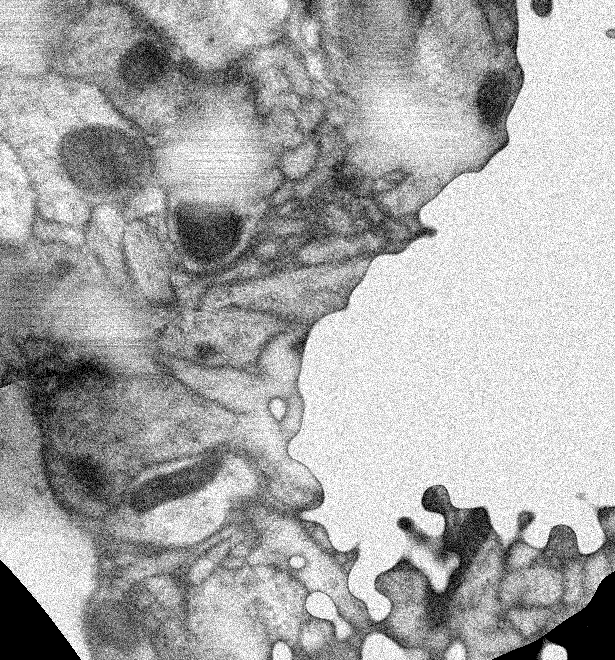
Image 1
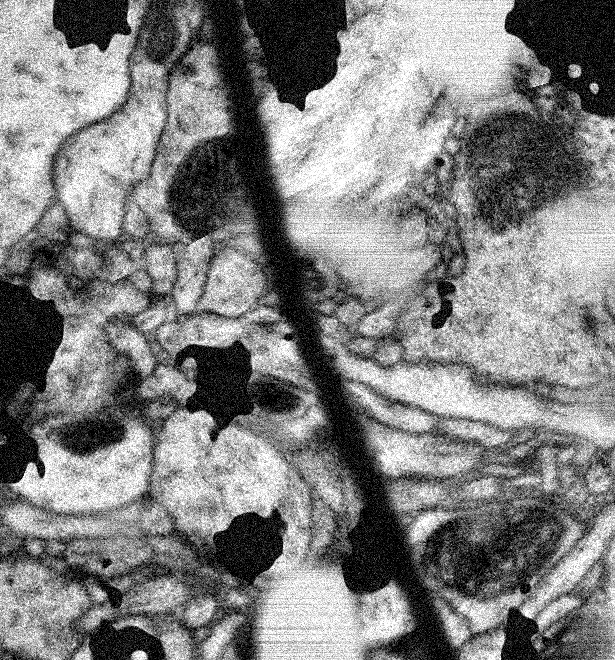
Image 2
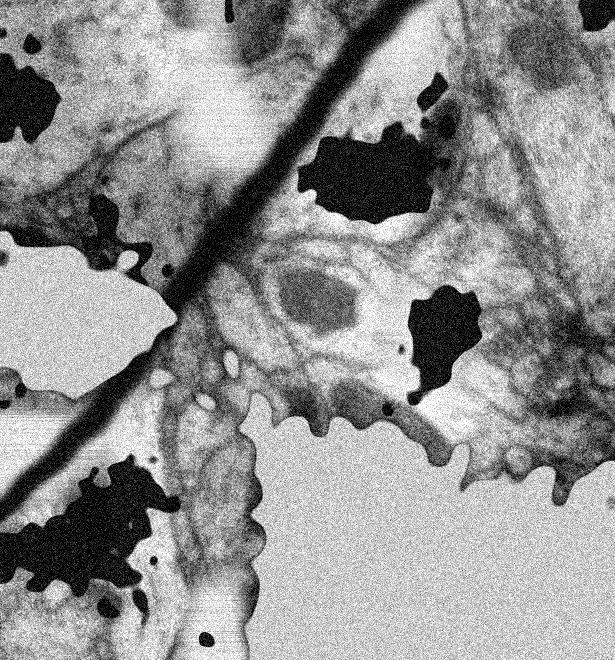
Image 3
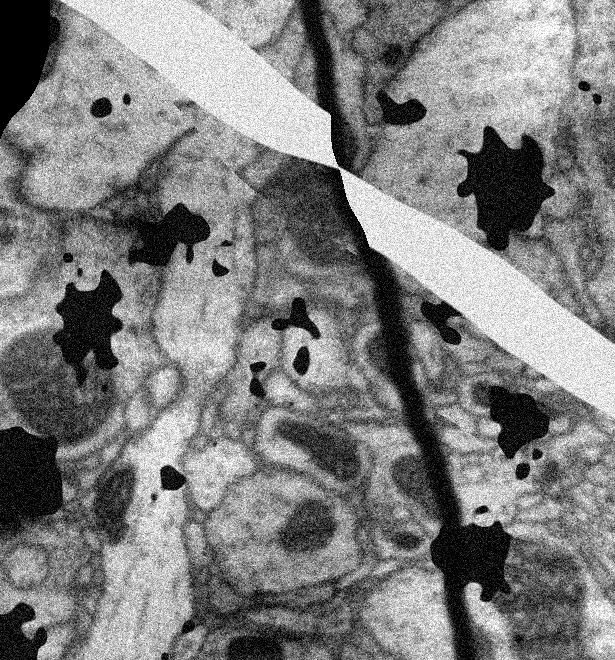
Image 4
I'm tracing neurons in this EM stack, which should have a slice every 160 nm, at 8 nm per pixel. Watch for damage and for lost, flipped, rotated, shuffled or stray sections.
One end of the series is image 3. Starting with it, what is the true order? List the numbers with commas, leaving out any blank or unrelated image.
3, 4, 2, 1

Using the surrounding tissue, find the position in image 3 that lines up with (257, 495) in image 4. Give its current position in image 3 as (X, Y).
(221, 455)

